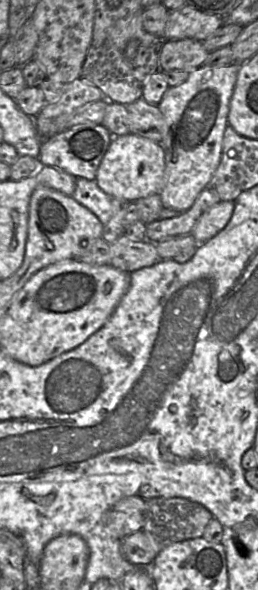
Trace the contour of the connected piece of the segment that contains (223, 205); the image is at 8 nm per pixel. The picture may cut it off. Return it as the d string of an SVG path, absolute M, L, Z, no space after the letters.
M222 201L213 205L201 215L191 235L199 244L207 242L226 227L234 207L234 201Z

